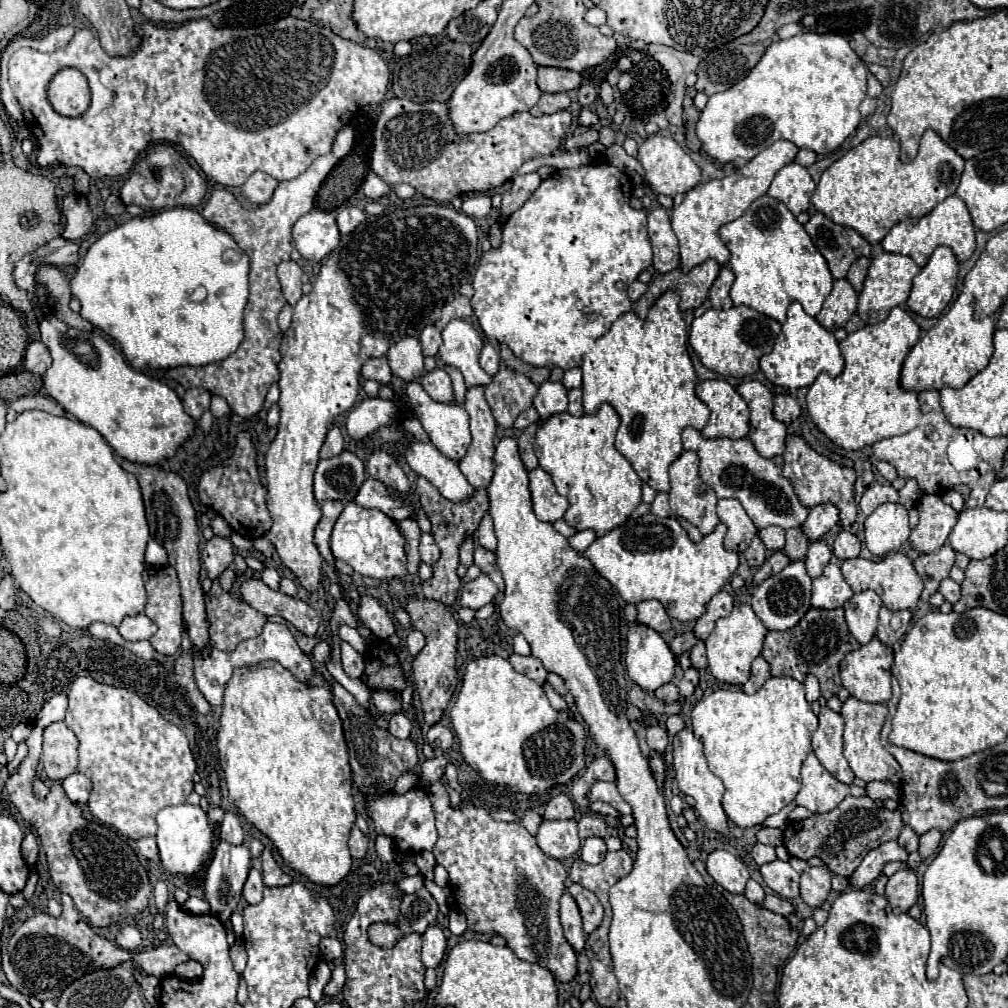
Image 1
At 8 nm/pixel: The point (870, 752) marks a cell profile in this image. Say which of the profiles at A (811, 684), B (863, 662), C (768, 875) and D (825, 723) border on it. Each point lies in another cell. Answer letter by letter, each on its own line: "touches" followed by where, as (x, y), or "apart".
A: apart
B: touches (867, 701)
C: apart
D: touches (843, 746)

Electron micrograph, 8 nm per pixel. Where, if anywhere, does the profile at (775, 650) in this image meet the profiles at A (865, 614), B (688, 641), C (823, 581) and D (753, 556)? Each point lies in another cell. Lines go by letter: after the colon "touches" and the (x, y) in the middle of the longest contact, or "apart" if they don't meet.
A: touches (848, 628)
B: apart
C: touches (826, 609)
D: apart

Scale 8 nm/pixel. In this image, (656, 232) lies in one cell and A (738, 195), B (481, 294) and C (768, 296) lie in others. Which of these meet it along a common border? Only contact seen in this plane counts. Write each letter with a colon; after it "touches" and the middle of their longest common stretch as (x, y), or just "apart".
A: touches (676, 238)
B: touches (649, 239)
C: apart

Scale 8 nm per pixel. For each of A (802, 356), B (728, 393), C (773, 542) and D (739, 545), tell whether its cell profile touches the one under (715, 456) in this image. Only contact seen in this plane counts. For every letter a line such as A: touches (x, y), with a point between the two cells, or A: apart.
A: apart
B: touches (721, 437)
C: touches (774, 525)
D: touches (743, 508)

